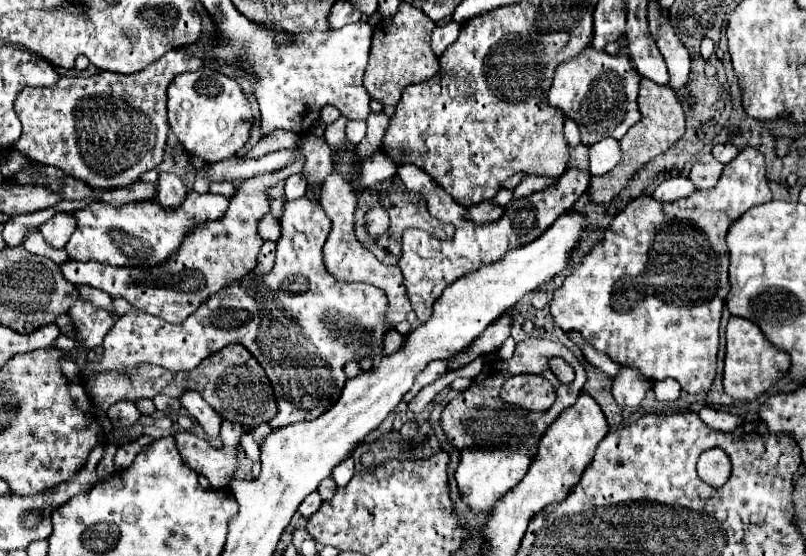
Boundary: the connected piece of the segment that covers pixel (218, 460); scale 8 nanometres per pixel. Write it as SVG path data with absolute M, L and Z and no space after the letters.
M223 421L221 424L220 437L223 442L222 445L214 445L204 441L202 437L188 433L188 431L178 431L176 433L176 445L178 451L182 455L182 459L198 473L202 473L208 481L212 489L224 489L232 483L232 479L236 477L236 469L238 469L238 453L240 453L240 439L248 433L246 426L240 424L233 424L229 421Z

